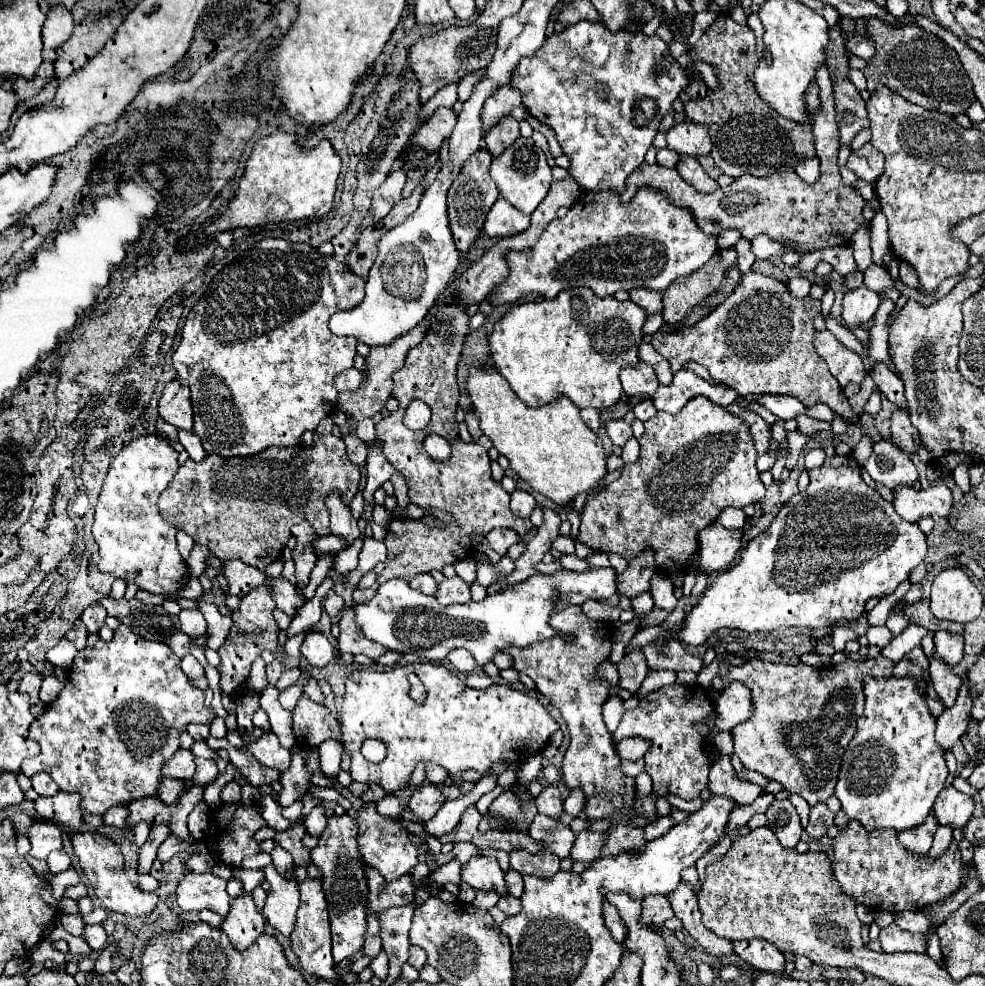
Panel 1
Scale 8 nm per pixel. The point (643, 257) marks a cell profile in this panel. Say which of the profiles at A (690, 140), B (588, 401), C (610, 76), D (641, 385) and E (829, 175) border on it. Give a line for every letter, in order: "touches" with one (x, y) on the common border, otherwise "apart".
A: apart
B: touches (580, 287)
C: touches (602, 190)
D: apart
E: touches (672, 202)

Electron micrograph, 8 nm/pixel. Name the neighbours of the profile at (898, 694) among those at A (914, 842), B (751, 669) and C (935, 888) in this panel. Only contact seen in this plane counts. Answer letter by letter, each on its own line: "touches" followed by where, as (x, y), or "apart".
A: touches (916, 825)
B: touches (857, 724)
C: touches (872, 829)

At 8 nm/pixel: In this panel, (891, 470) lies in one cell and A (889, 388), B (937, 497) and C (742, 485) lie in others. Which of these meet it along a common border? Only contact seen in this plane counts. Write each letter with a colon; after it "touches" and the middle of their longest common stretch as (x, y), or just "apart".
A: apart
B: touches (904, 484)
C: apart

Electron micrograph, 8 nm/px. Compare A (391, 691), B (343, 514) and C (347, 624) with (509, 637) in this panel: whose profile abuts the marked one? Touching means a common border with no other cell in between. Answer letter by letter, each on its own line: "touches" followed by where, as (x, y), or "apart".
A: touches (429, 661)
B: apart
C: touches (366, 635)

